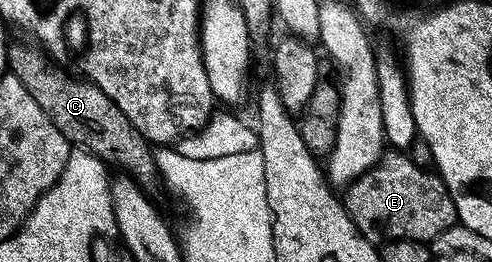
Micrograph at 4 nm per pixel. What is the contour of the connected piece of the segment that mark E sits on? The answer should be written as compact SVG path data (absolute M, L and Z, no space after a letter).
M385 152L365 174L346 187L342 201L353 224L367 242L412 241L431 244L446 228L457 225L454 200L439 174L423 170L404 152Z

